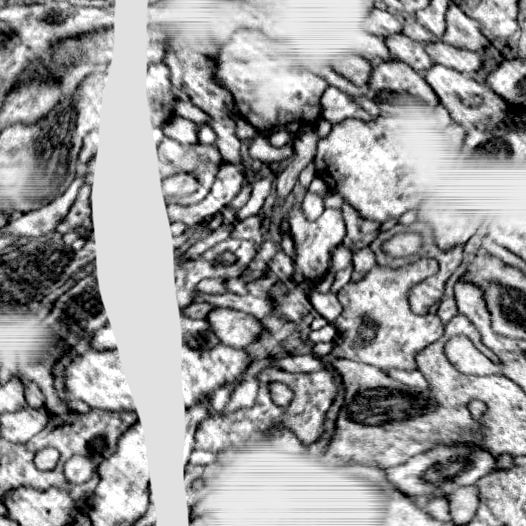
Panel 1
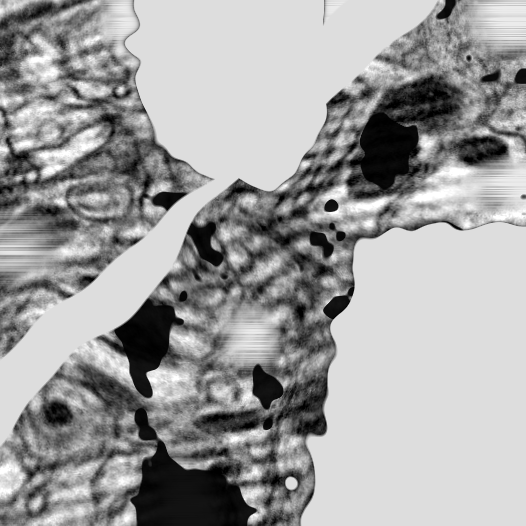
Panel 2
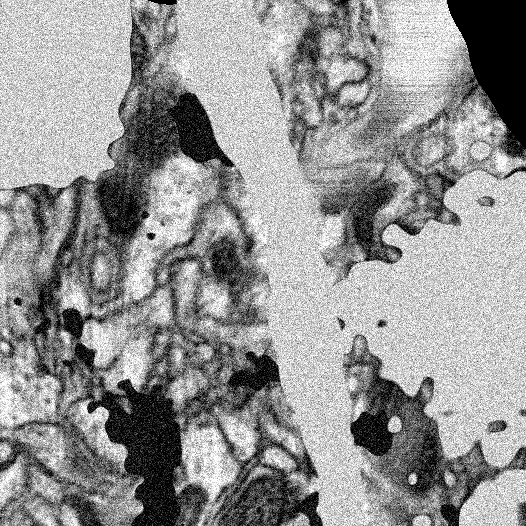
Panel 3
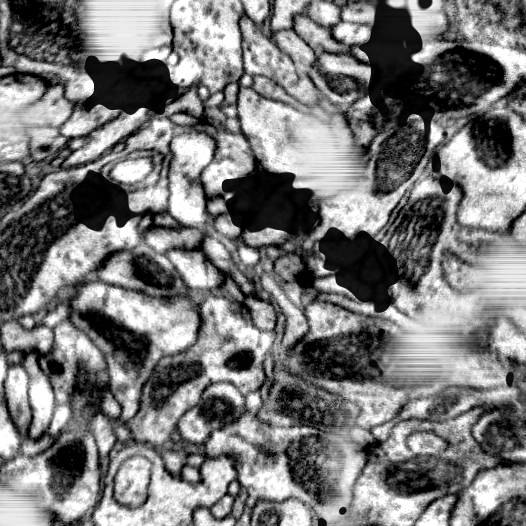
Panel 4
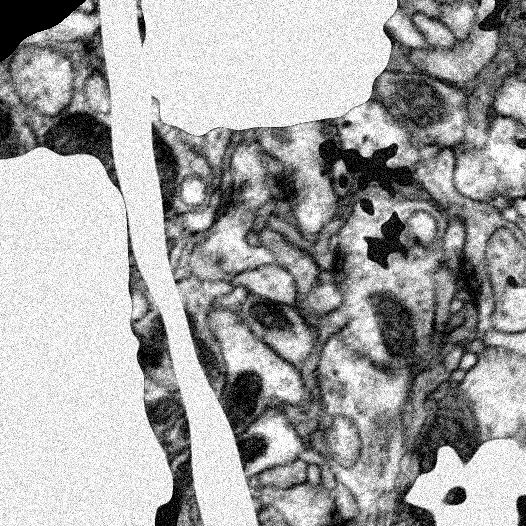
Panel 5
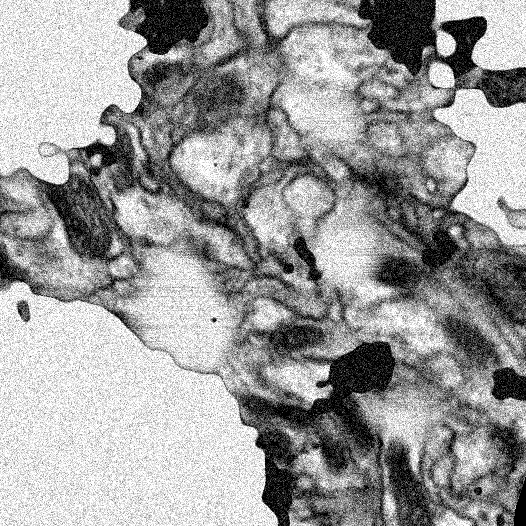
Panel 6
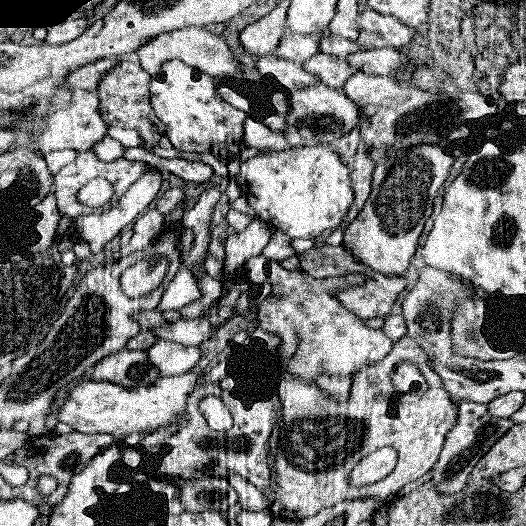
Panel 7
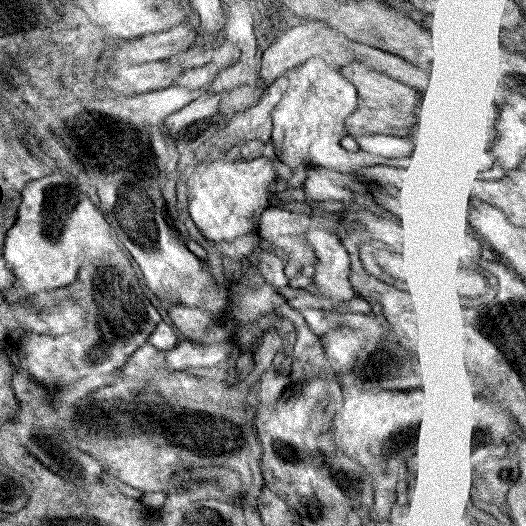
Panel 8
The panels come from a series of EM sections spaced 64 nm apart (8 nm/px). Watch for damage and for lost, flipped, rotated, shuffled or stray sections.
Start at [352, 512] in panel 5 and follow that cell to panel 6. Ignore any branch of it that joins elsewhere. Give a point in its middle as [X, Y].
[500, 421]

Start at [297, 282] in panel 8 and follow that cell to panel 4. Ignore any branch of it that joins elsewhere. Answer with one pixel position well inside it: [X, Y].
[215, 208]

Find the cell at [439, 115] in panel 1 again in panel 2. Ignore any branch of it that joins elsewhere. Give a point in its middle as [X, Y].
[335, 118]

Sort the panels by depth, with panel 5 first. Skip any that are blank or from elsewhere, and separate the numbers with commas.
5, 6, 3, 4, 8, 2, 7, 1

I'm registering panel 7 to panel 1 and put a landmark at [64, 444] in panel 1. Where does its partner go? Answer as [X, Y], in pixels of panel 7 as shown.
[31, 463]

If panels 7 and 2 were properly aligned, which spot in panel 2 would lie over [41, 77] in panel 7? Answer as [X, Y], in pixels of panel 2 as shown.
[0, 23]

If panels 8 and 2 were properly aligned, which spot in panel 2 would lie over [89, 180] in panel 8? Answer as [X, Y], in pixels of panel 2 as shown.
[450, 136]

